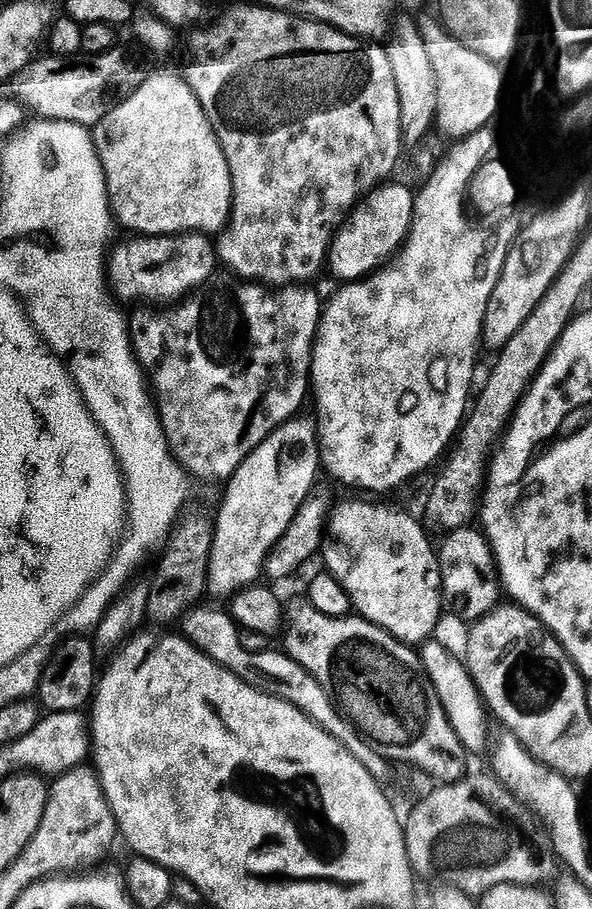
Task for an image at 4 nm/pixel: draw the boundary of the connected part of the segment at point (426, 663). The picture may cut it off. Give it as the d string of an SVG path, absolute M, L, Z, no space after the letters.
M433 638L425 640L419 645L418 655L420 663L424 666L424 672L428 676L428 683L438 694L442 702L442 710L446 710L446 718L458 734L465 749L469 753L480 752L489 747L490 735L486 728L486 705L480 691L476 689L476 683L472 681L472 675L468 673L468 665L463 659L460 660L448 648L443 648L438 642L439 639Z

